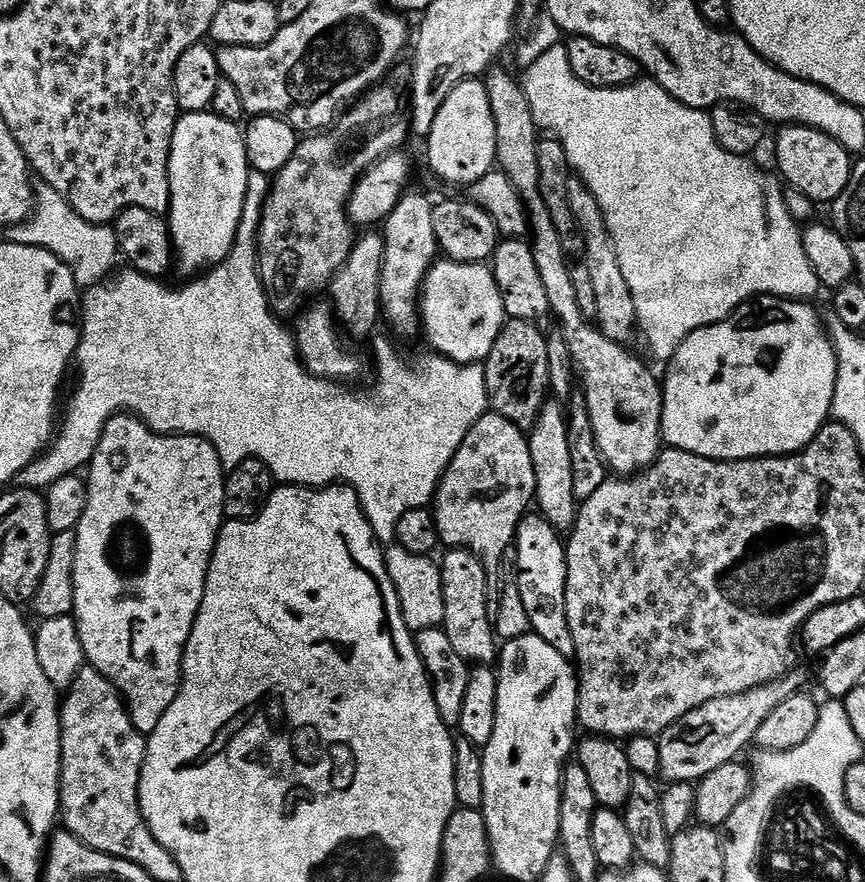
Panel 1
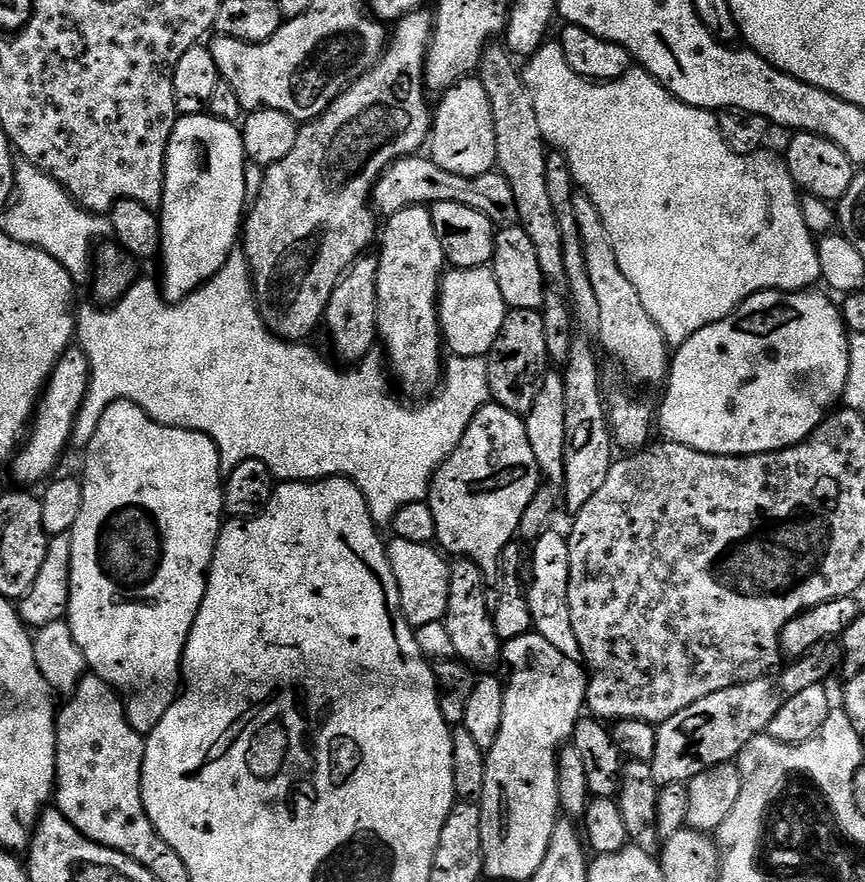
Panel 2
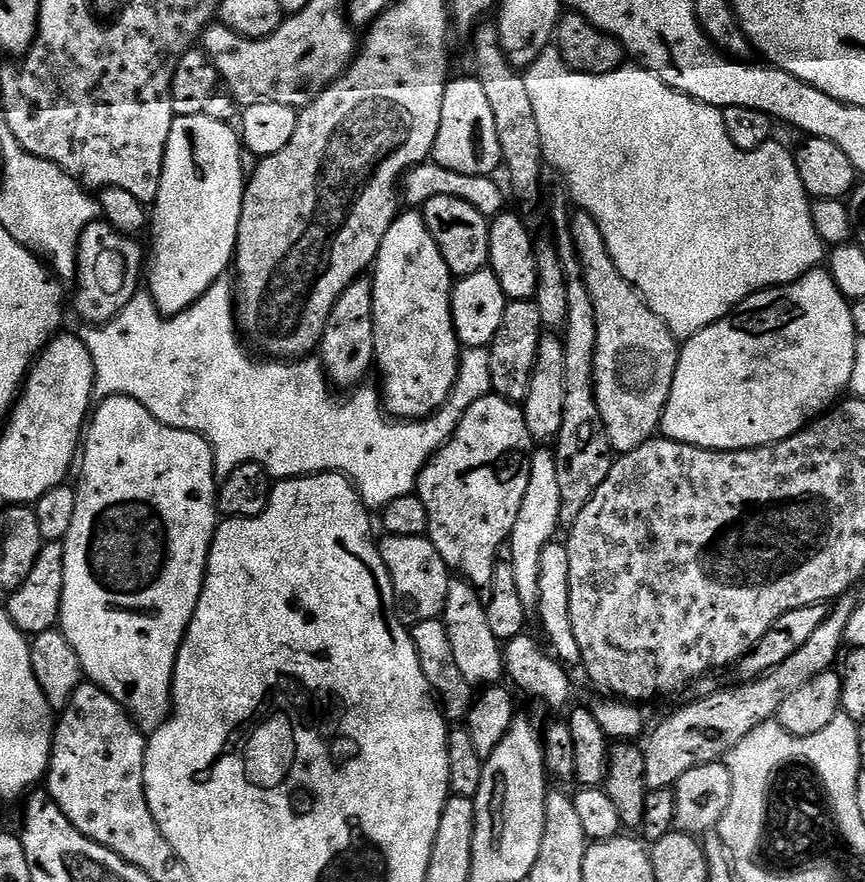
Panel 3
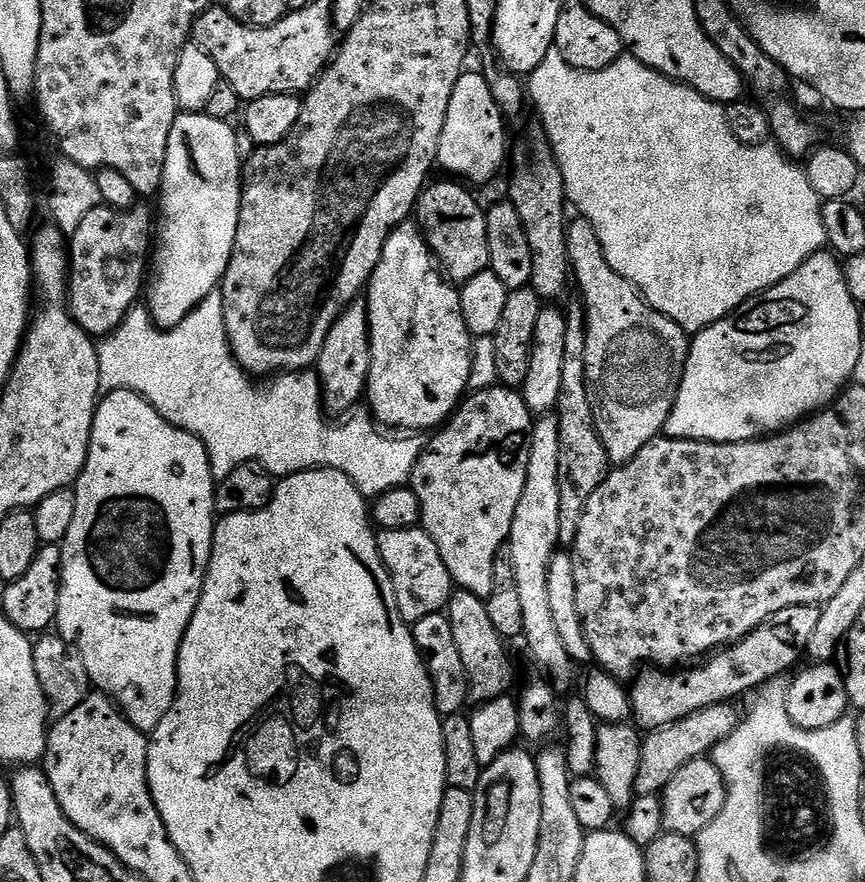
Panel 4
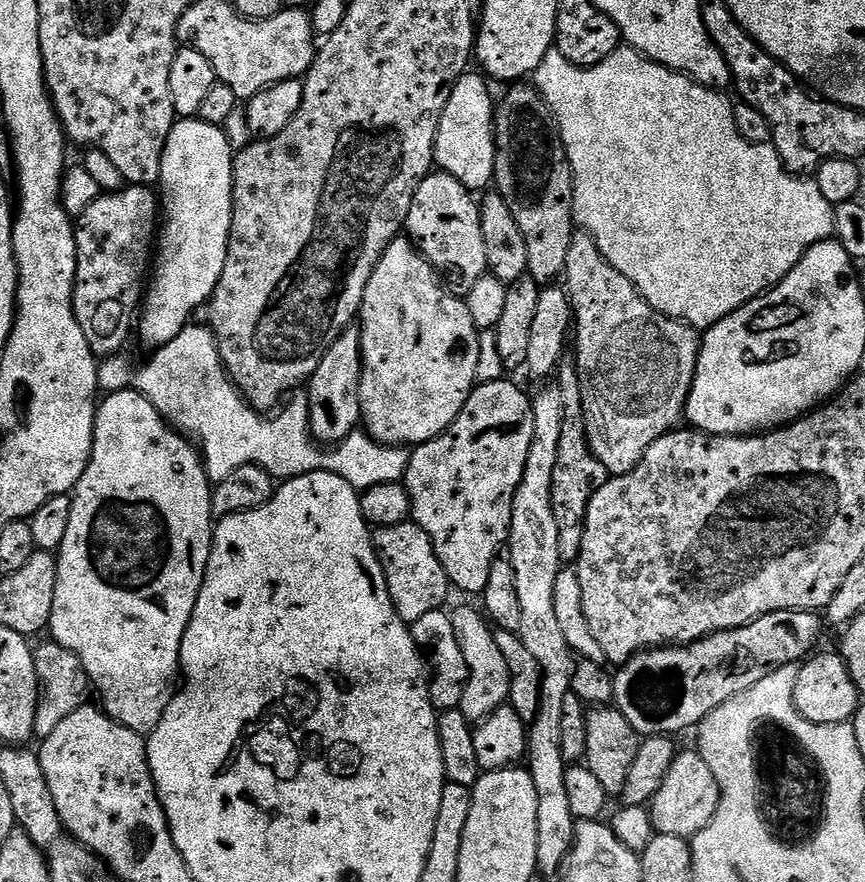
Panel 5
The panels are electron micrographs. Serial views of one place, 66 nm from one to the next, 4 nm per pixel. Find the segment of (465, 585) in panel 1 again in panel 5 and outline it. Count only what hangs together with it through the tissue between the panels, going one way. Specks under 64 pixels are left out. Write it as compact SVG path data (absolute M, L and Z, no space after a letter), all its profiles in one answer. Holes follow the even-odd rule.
M464 604L461 608L451 609L450 612L458 647L462 650L462 658L466 658L468 667L468 681L466 690L462 690L459 709L467 720L473 722L485 720L490 714L494 714L494 710L505 707L512 685L510 666L506 666L506 658L503 657L502 650L498 650L493 625L487 615L479 607L476 608Z

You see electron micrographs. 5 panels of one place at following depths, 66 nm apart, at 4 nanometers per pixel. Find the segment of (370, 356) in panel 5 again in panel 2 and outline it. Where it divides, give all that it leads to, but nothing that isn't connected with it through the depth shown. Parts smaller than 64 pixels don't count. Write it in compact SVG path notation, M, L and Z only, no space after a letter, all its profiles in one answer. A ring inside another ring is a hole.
M413 206L398 210L398 214L387 217L387 219L383 221L382 235L378 240L378 248L379 244L380 249L378 249L378 255L380 261L378 262L378 314L376 315L378 336L382 341L382 348L386 353L386 360L390 365L390 372L394 377L395 383L397 385L400 383L410 395L420 396L416 398L428 398L435 393L436 389L439 388L442 383L442 360L440 364L440 348L442 352L442 337L440 335L440 310L438 307L438 301L440 298L440 282L446 271L446 261L444 258L444 251L442 250L442 242L434 230L434 222L432 221L431 211L424 206Z

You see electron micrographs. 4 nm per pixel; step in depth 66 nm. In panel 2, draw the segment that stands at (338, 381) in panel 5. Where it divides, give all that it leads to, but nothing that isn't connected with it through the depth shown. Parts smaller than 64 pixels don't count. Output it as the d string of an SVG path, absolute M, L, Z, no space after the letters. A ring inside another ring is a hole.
M379 255L359 256L349 266L344 277L334 286L330 302L324 311L323 327L328 327L328 336L336 347L336 352L344 360L355 362L367 352L373 351L378 344L376 315L378 314L378 262Z

